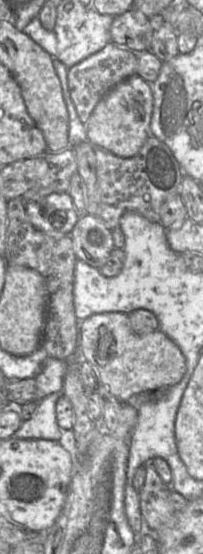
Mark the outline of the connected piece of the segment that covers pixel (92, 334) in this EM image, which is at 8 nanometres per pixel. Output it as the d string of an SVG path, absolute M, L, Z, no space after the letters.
M94 314L82 321L79 336L80 357L95 368L99 384L123 402L135 402L142 395L176 385L186 372L186 360L178 345L160 329L146 335L137 335L130 327L128 314Z

